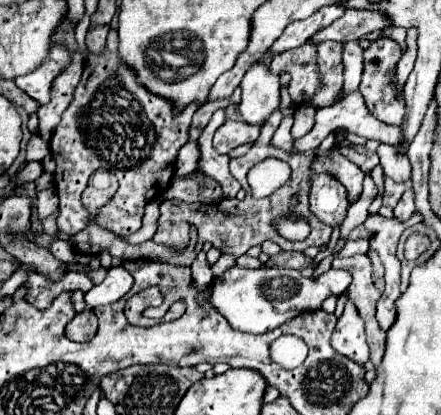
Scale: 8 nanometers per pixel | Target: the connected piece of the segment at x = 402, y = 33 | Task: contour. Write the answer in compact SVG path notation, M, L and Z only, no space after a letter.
M394 26L388 27L384 29L384 33L386 34L387 37L396 41L400 45L403 52L405 52L405 50L407 49L407 45L405 42L406 30L404 28Z

